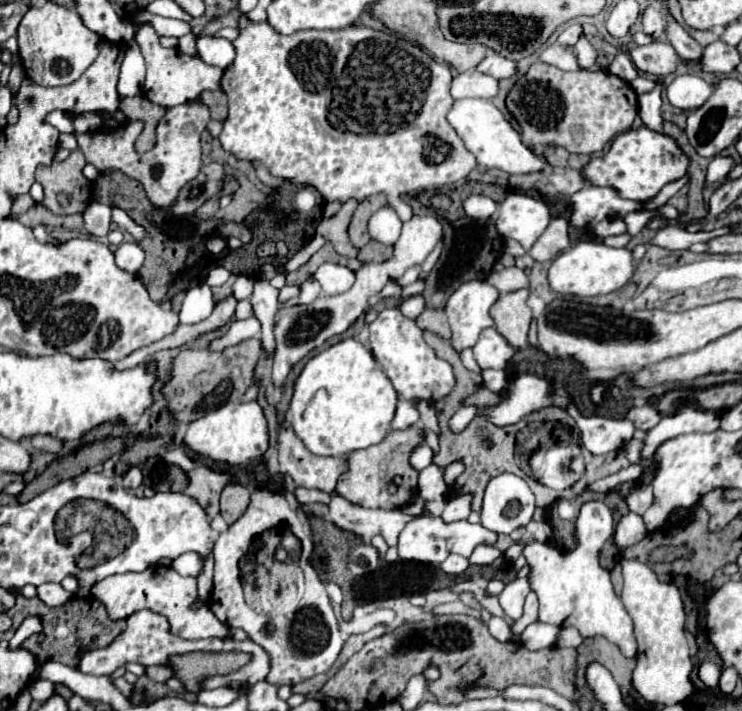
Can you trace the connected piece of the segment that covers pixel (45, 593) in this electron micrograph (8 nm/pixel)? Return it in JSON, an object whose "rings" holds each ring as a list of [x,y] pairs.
{"rings":[[[44,583],[44,585],[38,587],[38,597],[40,597],[46,605],[56,607],[56,605],[64,605],[64,603],[72,597],[72,593],[64,591],[60,583]]]}

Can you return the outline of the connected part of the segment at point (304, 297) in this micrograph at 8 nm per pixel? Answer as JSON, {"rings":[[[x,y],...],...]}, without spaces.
{"rings":[[[308,279],[306,283],[302,283],[302,293],[300,293],[300,297],[296,299],[296,303],[312,303],[318,295],[320,295],[320,285],[318,285],[318,281]]]}

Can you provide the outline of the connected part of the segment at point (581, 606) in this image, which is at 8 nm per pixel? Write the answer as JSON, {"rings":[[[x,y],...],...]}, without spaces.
{"rings":[[[588,501],[582,505],[580,517],[576,521],[578,547],[574,551],[564,553],[564,549],[546,543],[530,543],[524,547],[524,555],[532,567],[532,591],[536,591],[540,601],[540,621],[558,627],[572,625],[582,637],[604,635],[608,641],[616,643],[626,657],[636,657],[632,619],[626,613],[622,601],[614,595],[610,573],[598,563],[598,551],[612,537],[612,533],[614,519],[610,509],[602,501]]]}

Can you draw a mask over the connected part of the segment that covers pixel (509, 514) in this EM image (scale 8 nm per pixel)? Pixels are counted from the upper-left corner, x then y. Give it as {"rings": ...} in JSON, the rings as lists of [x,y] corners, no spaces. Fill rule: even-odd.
{"rings":[[[502,473],[502,475],[490,479],[490,483],[486,485],[484,503],[482,503],[482,511],[480,511],[480,523],[494,533],[510,535],[514,529],[526,527],[530,523],[534,509],[536,509],[534,495],[532,495],[530,487],[526,485],[526,481],[512,473]]]}

